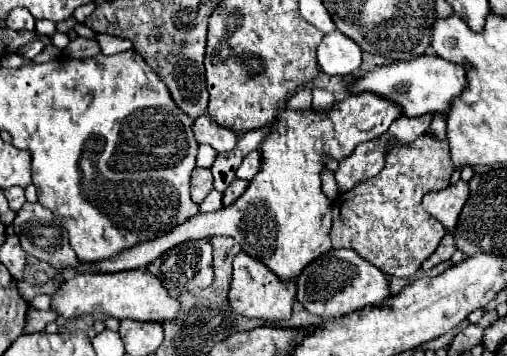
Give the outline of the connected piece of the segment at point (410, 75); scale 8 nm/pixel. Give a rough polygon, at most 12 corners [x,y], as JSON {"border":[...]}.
{"border":[[438,56],[376,66],[350,94],[380,94],[404,116],[446,112],[466,88]]}

